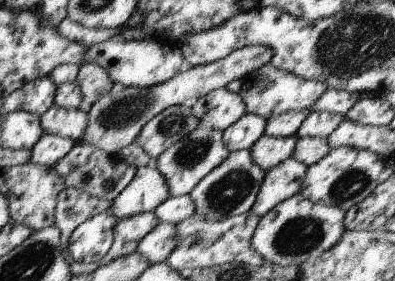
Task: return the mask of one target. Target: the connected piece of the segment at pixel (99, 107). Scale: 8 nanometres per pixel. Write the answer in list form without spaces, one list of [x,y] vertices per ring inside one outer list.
[[[263,45],[243,46],[229,52],[214,62],[192,66],[183,72],[177,72],[166,82],[148,88],[125,87],[121,91],[111,91],[99,95],[97,101],[87,111],[87,125],[83,129],[83,135],[79,143],[101,149],[110,157],[117,155],[120,149],[127,147],[135,141],[137,134],[141,131],[143,123],[151,117],[163,111],[165,107],[177,105],[185,99],[203,97],[213,89],[221,88],[232,79],[241,79],[245,74],[259,69],[270,61],[272,56],[269,47]]]

